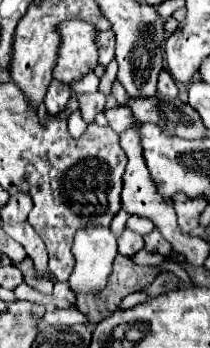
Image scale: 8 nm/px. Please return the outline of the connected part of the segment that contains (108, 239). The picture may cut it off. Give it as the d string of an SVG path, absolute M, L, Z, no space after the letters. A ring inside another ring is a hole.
M81 228L73 242L75 268L67 280L79 294L99 294L111 276L117 256L117 238L109 228Z

